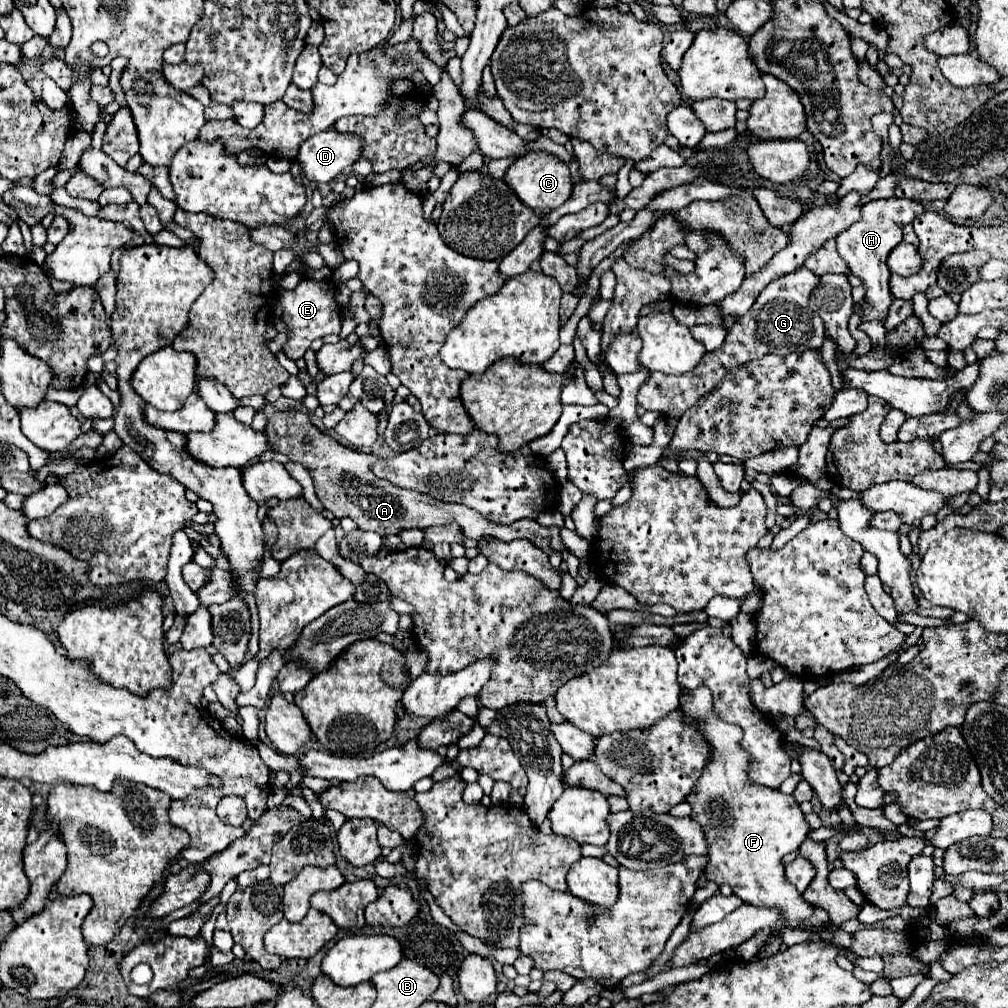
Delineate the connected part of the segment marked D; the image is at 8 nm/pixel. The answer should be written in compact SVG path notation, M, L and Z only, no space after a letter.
M320 132L302 142L296 156L296 164L310 182L328 184L346 166L352 166L360 158L362 142L356 136L332 132Z

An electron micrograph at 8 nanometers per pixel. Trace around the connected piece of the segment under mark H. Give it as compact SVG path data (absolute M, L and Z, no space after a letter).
M886 198L886 200L872 200L866 206L862 206L862 218L846 228L842 234L838 234L838 250L840 256L848 262L850 272L862 280L862 286L866 288L866 302L864 302L864 314L862 322L872 320L886 320L888 310L892 306L892 294L890 294L890 270L886 266L888 254L894 250L896 244L902 242L902 228L914 220L914 216L922 214L924 208L914 200L900 200L900 198Z

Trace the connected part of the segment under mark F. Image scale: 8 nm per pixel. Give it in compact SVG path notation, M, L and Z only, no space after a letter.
M696 688L692 694L680 696L682 710L698 720L698 726L712 744L712 760L704 768L698 788L686 798L692 804L692 814L710 846L706 876L716 884L728 884L736 896L754 906L774 906L784 914L784 926L796 928L804 924L804 930L822 932L828 922L828 914L820 908L812 908L806 900L790 886L784 876L784 866L780 858L788 852L796 852L810 832L808 822L800 806L792 796L782 794L766 786L754 786L748 782L748 760L750 756L740 748L738 738L742 738L740 726L722 722L712 714L712 692L708 688Z

